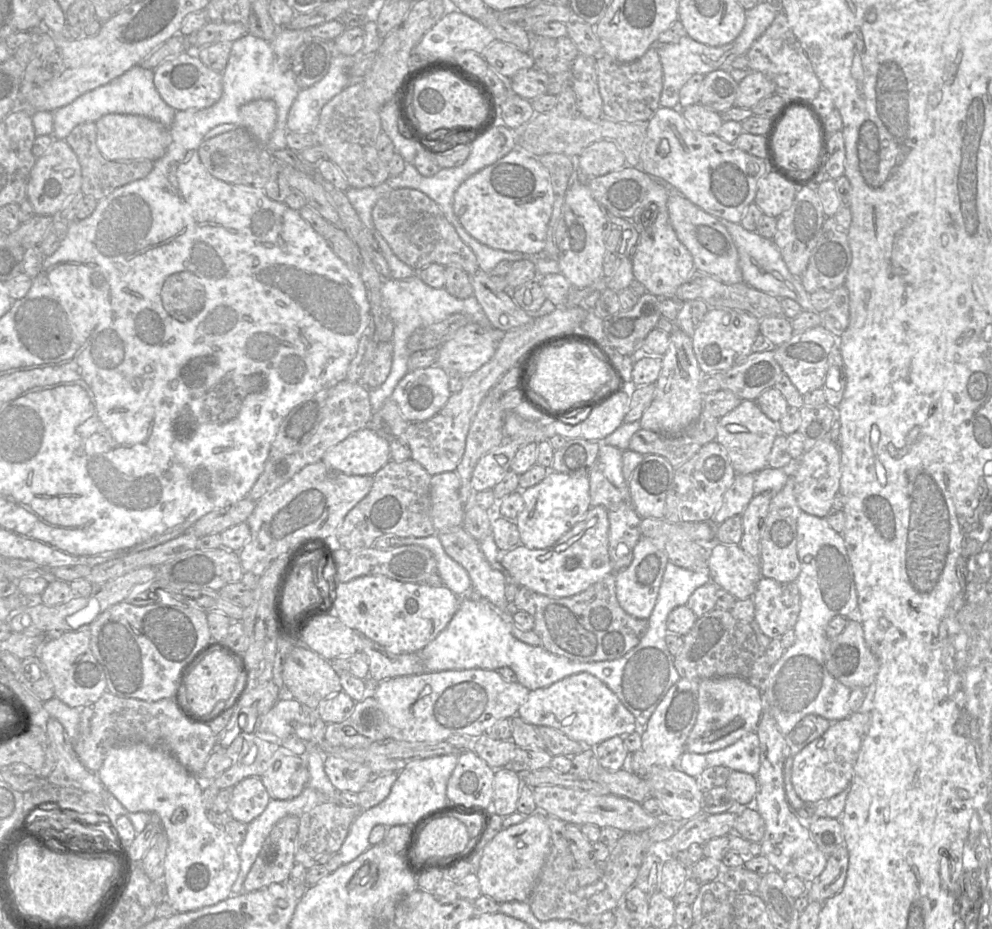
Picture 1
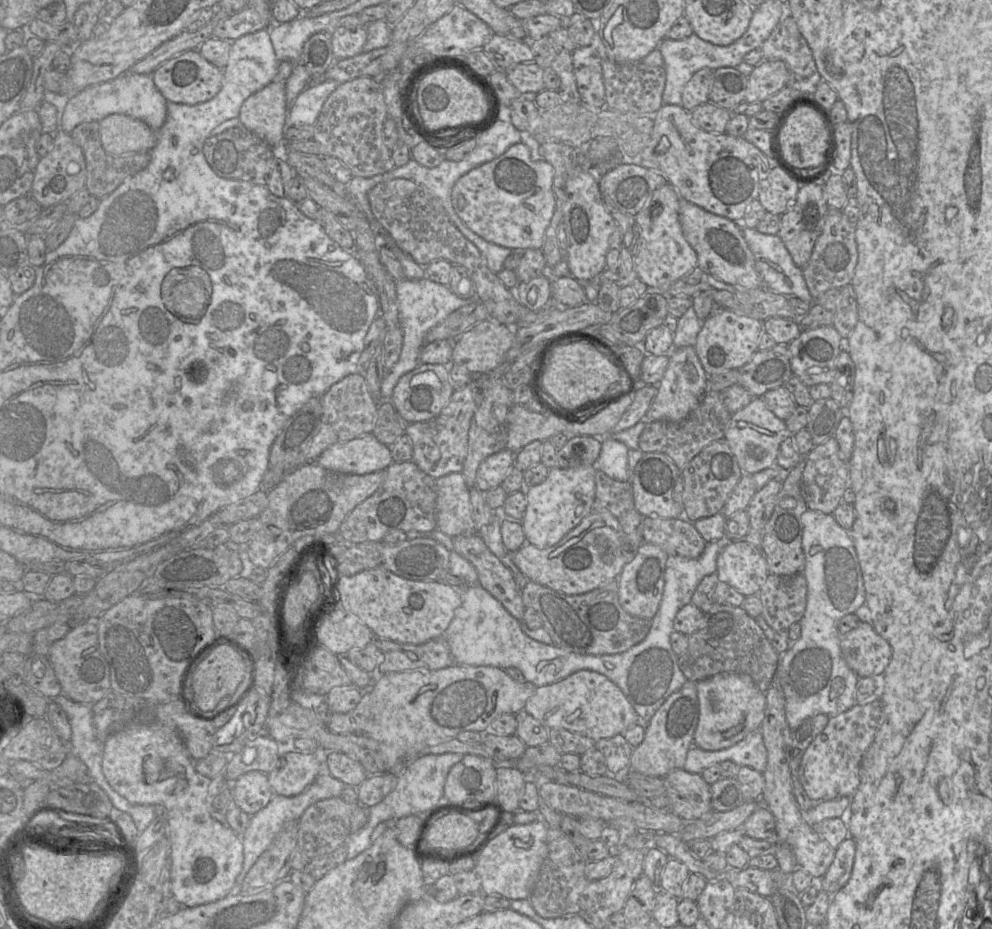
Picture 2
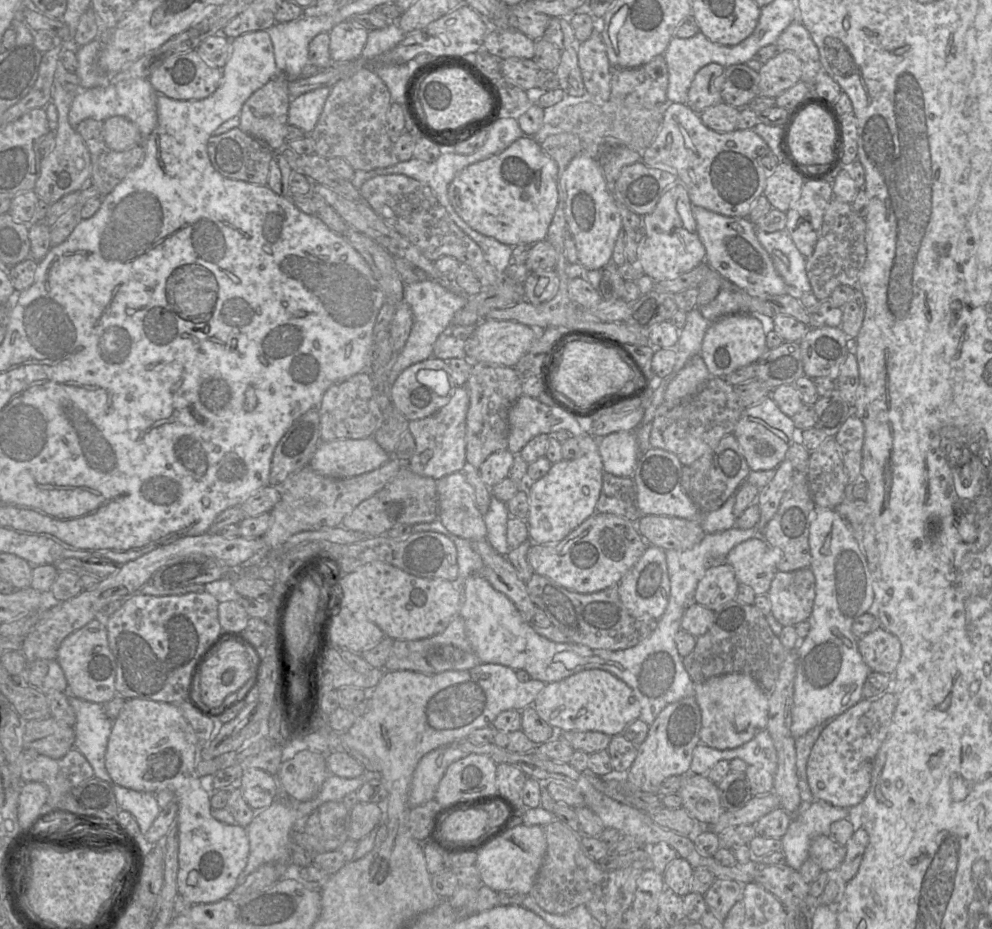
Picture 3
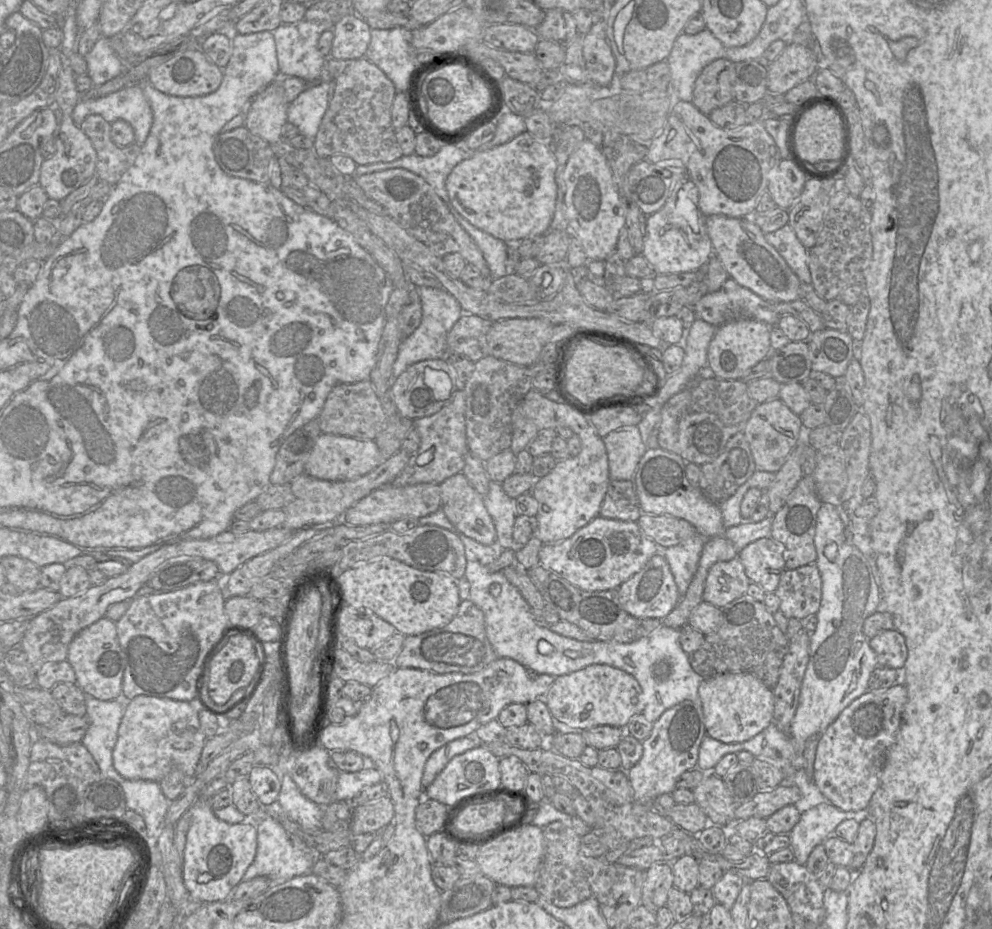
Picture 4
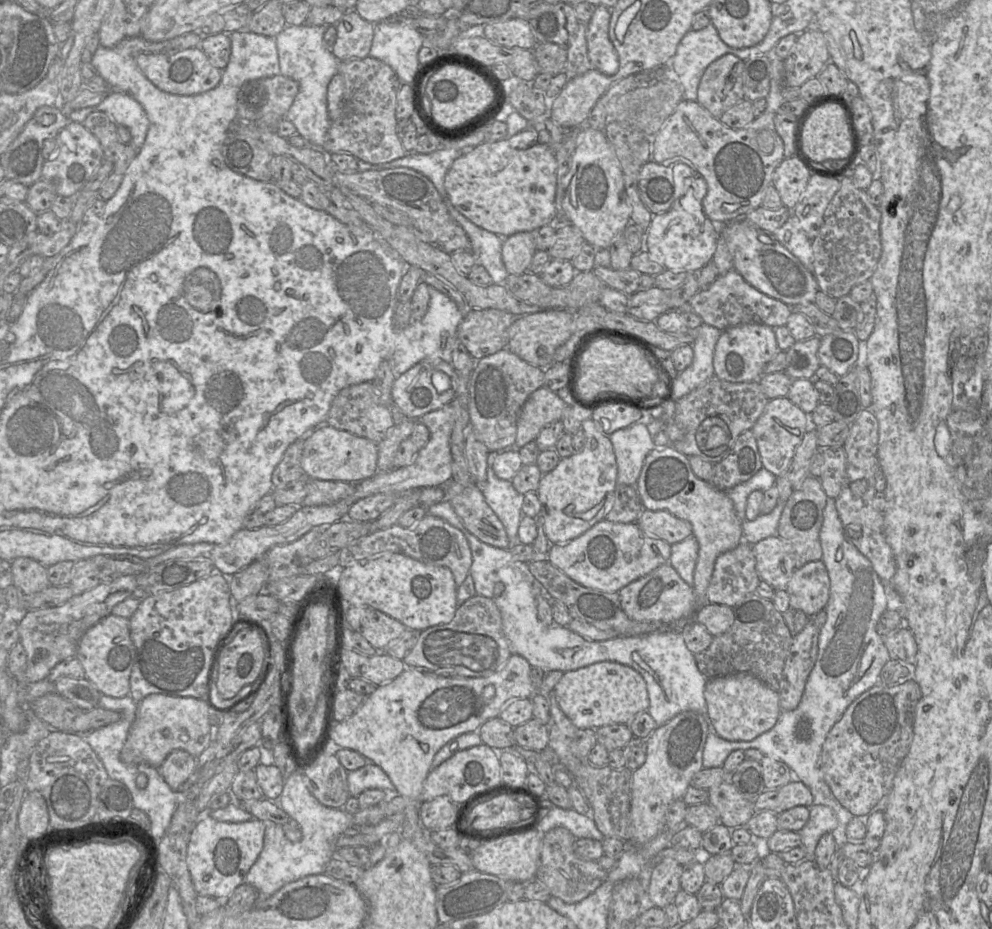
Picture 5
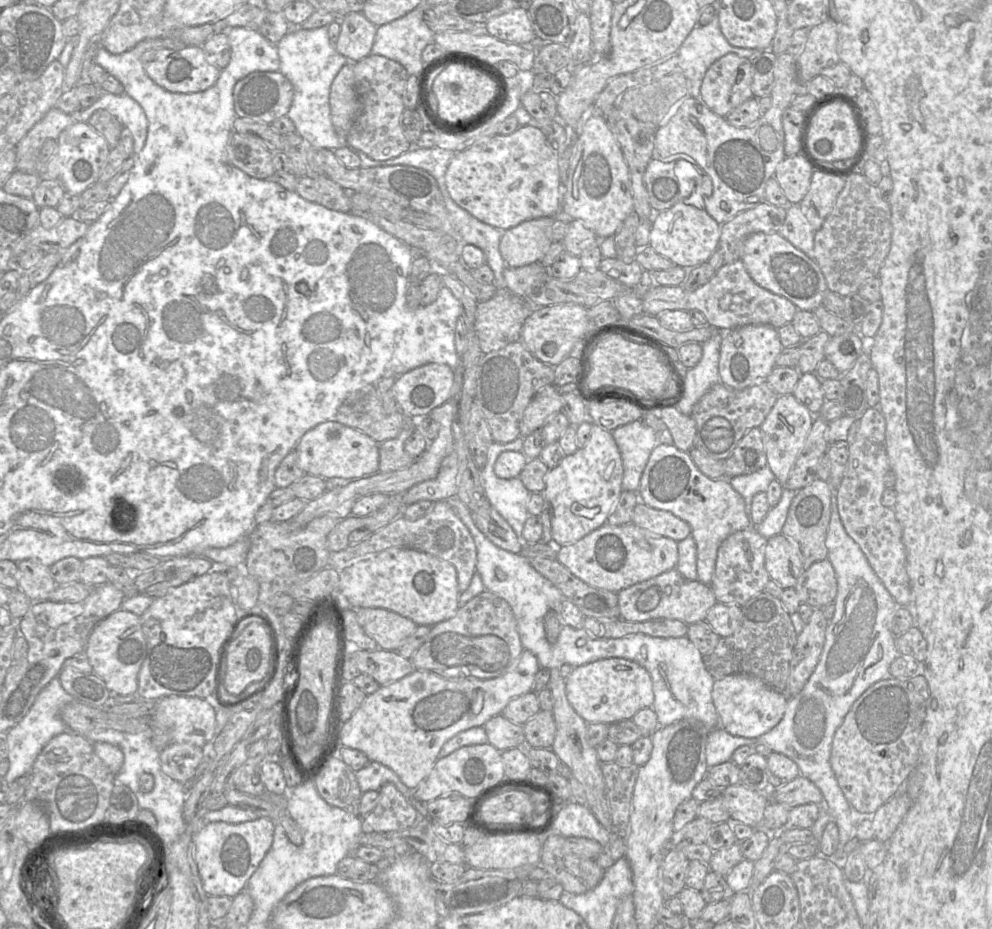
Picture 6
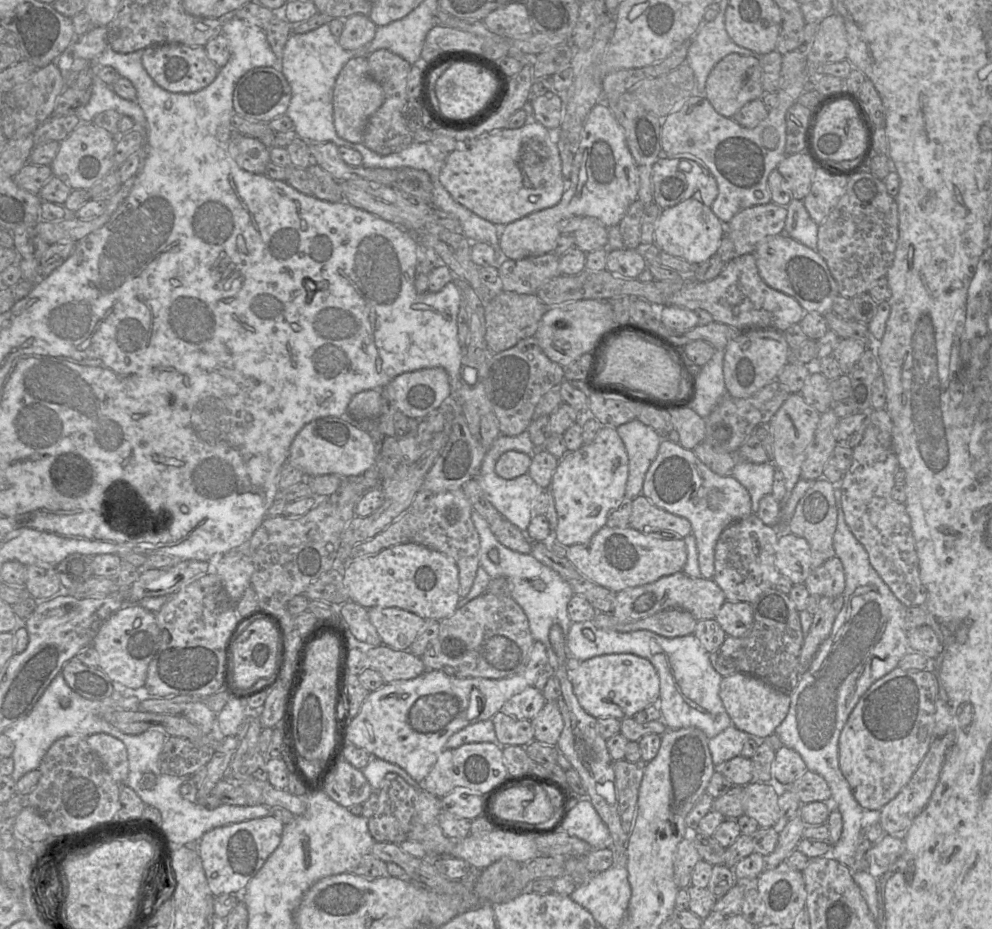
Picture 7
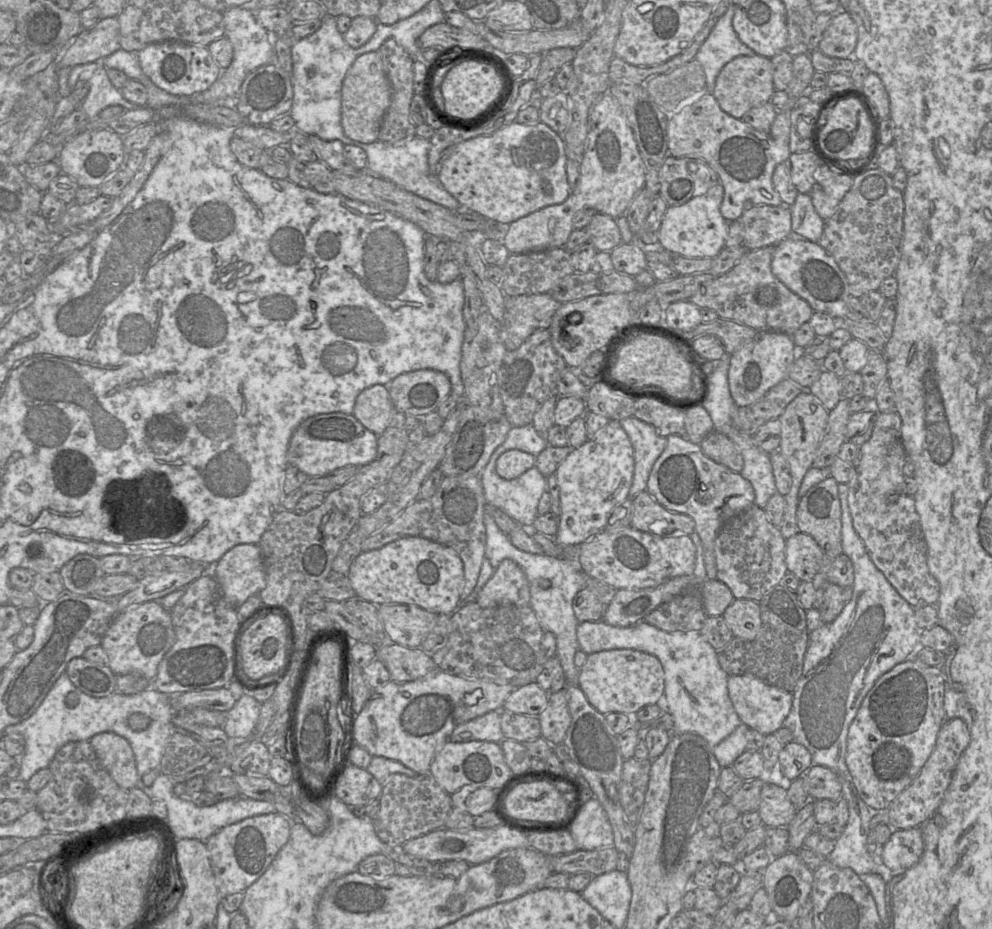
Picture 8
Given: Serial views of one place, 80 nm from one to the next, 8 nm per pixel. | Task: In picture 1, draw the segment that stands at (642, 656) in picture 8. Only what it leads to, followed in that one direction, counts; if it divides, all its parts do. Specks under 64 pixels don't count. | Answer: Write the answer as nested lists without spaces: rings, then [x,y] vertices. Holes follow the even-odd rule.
[[[586,672],[571,675],[548,687],[530,691],[518,709],[517,715],[531,725],[558,729],[570,739],[588,747],[596,747],[612,737],[624,737],[639,730],[635,717],[607,685]]]

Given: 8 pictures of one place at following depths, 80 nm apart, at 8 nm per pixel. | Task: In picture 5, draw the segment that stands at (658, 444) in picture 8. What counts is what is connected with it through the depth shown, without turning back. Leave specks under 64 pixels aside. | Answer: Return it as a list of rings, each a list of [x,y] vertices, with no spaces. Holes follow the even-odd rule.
[[[634,423],[609,435],[617,462],[617,484],[636,485],[645,458],[655,448],[647,426]]]

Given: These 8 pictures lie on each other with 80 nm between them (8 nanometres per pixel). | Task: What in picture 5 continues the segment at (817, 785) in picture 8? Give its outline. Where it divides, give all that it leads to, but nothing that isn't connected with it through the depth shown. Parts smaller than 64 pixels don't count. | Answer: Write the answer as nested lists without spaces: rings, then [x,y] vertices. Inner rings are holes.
[[[798,780],[780,788],[765,790],[753,803],[756,812],[772,811],[779,814],[796,806],[810,807],[813,796],[810,789]]]

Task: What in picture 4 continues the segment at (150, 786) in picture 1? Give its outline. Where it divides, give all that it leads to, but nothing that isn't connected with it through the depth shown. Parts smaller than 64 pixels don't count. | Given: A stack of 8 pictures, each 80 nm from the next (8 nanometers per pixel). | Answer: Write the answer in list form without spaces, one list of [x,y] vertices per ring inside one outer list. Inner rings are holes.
[[[139,695],[126,701],[113,749],[113,765],[117,772],[129,780],[160,782],[173,768],[178,768],[187,777],[193,777],[207,740],[198,717],[201,707],[195,698],[188,702]],[[197,799],[190,807],[191,825],[187,832],[183,856],[183,880],[190,895],[203,902],[224,901],[242,881],[257,852],[257,827],[250,823],[229,824],[219,820],[207,799]]]

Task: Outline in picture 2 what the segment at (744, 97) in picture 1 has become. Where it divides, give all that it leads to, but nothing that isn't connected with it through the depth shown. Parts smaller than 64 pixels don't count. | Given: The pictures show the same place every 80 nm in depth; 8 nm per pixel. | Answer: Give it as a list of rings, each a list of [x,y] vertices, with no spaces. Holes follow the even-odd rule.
[[[763,61],[749,75],[744,102],[760,102],[787,87],[789,70],[782,61]]]

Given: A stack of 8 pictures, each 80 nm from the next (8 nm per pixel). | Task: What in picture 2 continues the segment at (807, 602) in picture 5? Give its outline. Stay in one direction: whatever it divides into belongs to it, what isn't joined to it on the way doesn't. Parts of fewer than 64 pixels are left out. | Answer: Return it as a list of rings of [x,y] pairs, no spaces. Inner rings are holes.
[[[803,573],[793,575],[769,574],[761,586],[758,596],[762,603],[762,617],[776,632],[788,630],[804,615],[807,603],[807,582]]]

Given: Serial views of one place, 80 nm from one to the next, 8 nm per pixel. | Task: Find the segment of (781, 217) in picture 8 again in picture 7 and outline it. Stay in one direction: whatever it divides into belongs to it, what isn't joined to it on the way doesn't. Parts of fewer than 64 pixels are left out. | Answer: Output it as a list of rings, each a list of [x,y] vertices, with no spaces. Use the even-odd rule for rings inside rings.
[[[773,202],[745,208],[725,226],[725,234],[733,241],[737,256],[753,253],[759,242],[784,233],[787,207]]]

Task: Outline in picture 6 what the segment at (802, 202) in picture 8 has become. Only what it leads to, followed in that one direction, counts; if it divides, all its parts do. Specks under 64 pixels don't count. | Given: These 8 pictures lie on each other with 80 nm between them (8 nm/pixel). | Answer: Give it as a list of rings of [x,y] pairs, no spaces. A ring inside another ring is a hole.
[[[799,204],[787,207],[787,216],[777,233],[815,260],[814,236],[816,232],[803,214]]]

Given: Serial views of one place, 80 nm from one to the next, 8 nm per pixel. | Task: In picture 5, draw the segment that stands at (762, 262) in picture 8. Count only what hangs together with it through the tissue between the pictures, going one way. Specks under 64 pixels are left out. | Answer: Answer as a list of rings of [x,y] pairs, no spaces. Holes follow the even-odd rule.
[[[735,269],[719,275],[710,286],[698,291],[687,306],[702,318],[703,323],[721,331],[747,323],[766,324],[772,328],[785,326],[792,312],[792,307],[757,290]],[[653,286],[628,295],[626,313],[639,320],[655,321],[669,311],[669,297],[665,290]]]

